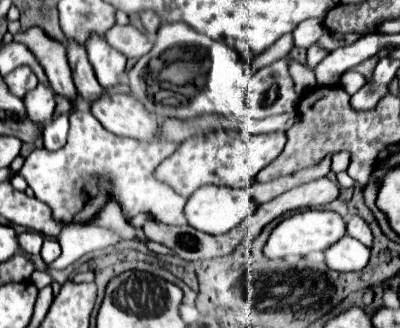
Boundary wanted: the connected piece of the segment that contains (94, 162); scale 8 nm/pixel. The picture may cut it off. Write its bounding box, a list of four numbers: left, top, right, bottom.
[16,104,186,224]

